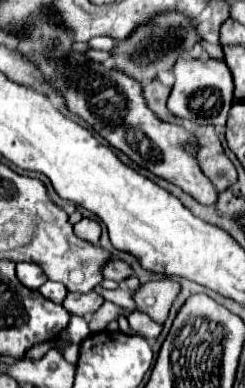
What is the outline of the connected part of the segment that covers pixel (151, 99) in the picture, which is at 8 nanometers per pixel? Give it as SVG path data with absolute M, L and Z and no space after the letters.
M154 79L152 83L148 83L144 87L144 97L148 101L148 107L158 115L158 119L168 121L168 123L182 123L178 117L174 117L168 107L166 107L166 99L170 95L170 87L162 85L158 79Z

